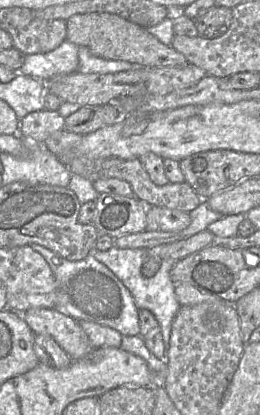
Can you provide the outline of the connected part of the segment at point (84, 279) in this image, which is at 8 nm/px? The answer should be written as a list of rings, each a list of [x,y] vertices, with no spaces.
[[[31,244],[32,249],[41,254],[50,266],[56,281],[57,299],[54,309],[60,313],[73,318],[76,321],[94,322],[118,331],[122,336],[140,335],[139,309],[133,300],[129,290],[123,283],[93,254],[79,261],[69,261],[57,253],[38,244]]]

